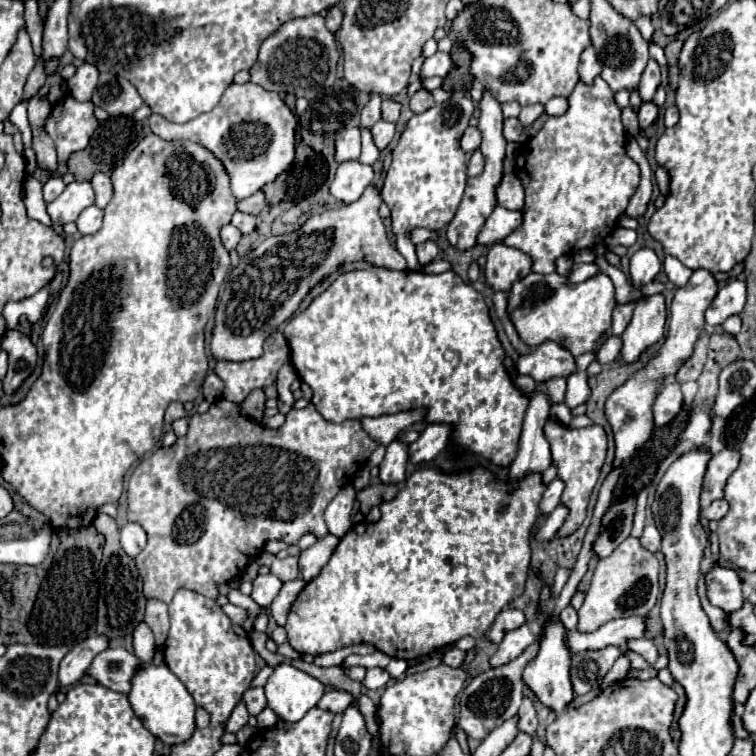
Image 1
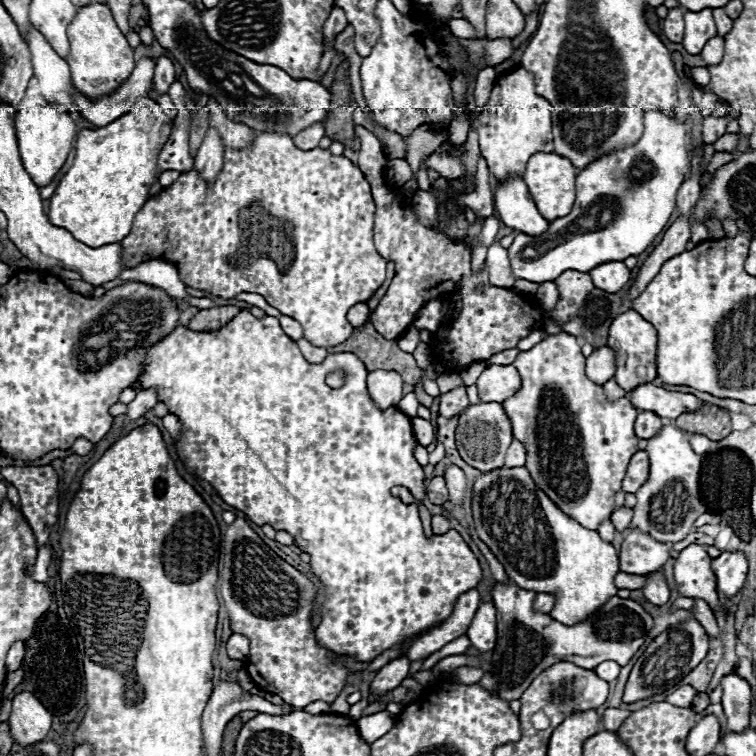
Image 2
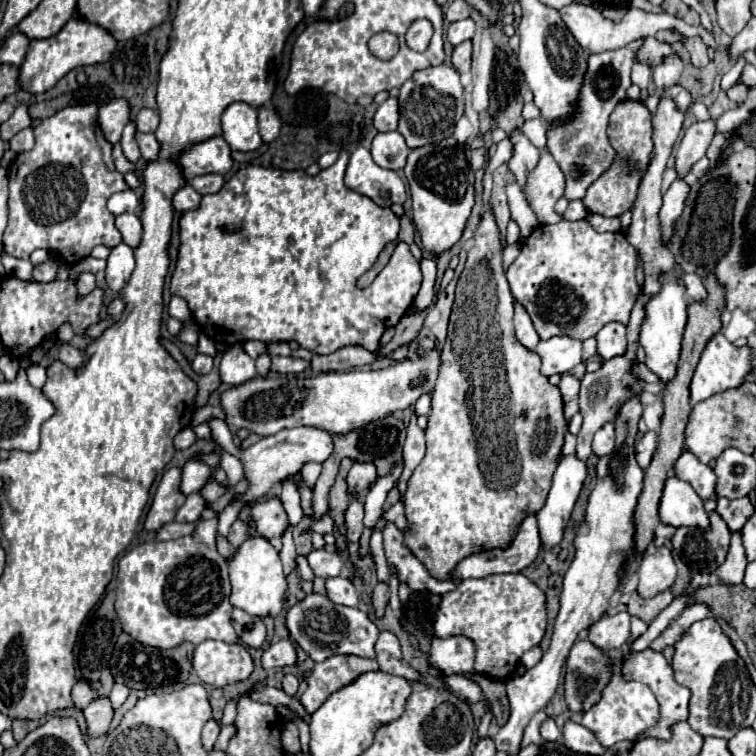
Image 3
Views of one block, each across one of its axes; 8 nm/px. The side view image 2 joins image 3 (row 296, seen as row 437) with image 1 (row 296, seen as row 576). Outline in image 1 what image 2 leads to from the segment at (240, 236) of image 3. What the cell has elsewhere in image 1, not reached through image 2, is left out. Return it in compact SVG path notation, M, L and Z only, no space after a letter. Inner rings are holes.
M370 268L370 270L354 270L338 276L326 292L322 292L318 298L312 300L312 304L294 316L286 328L284 328L284 338L290 348L290 364L298 378L306 382L312 392L312 404L316 410L330 422L344 422L348 418L364 418L364 416L384 416L384 414L396 414L396 412L406 412L414 408L424 408L426 410L426 424L450 424L450 440L460 452L468 454L480 454L486 460L490 460L496 466L508 468L512 460L516 458L518 452L518 440L520 440L520 430L522 430L522 420L524 412L528 406L528 396L524 392L516 392L506 368L504 368L504 348L496 336L494 324L488 314L488 306L484 298L470 286L466 284L456 272L444 272L444 274L426 274L426 272L412 272L412 270L388 270L388 268Z

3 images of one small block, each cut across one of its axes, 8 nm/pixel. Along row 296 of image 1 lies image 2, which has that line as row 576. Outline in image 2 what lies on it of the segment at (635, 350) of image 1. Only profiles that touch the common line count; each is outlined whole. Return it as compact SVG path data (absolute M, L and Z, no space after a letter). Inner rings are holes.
M662 570L648 574L646 584L644 584L640 590L642 590L644 598L646 598L650 604L654 604L654 606L662 606L662 604L666 604L668 598L670 598L670 590L668 590L668 584L666 584L666 580L664 580Z

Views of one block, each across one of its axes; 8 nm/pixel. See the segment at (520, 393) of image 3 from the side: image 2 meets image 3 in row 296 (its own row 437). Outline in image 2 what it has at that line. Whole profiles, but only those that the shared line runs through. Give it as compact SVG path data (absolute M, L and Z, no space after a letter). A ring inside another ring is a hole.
M478 402L470 404L458 420L456 428L456 446L464 462L480 472L490 472L494 468L502 468L506 460L506 450L512 442L512 424L498 402Z

